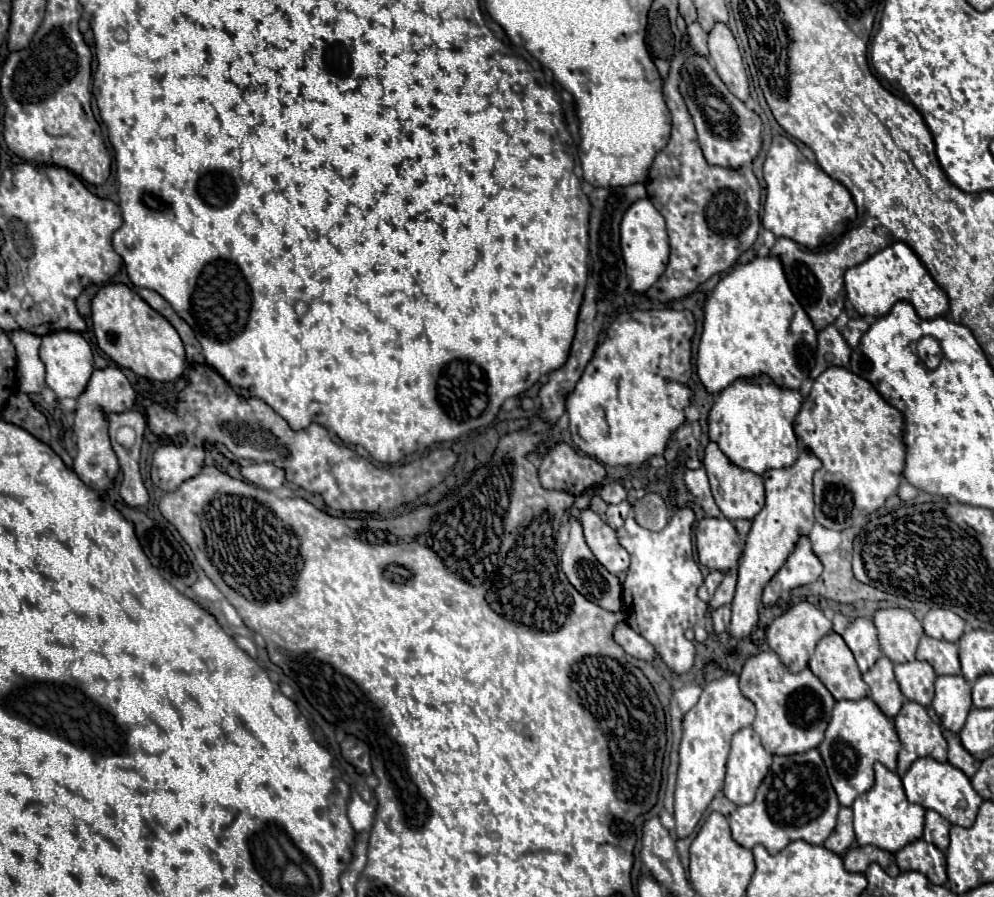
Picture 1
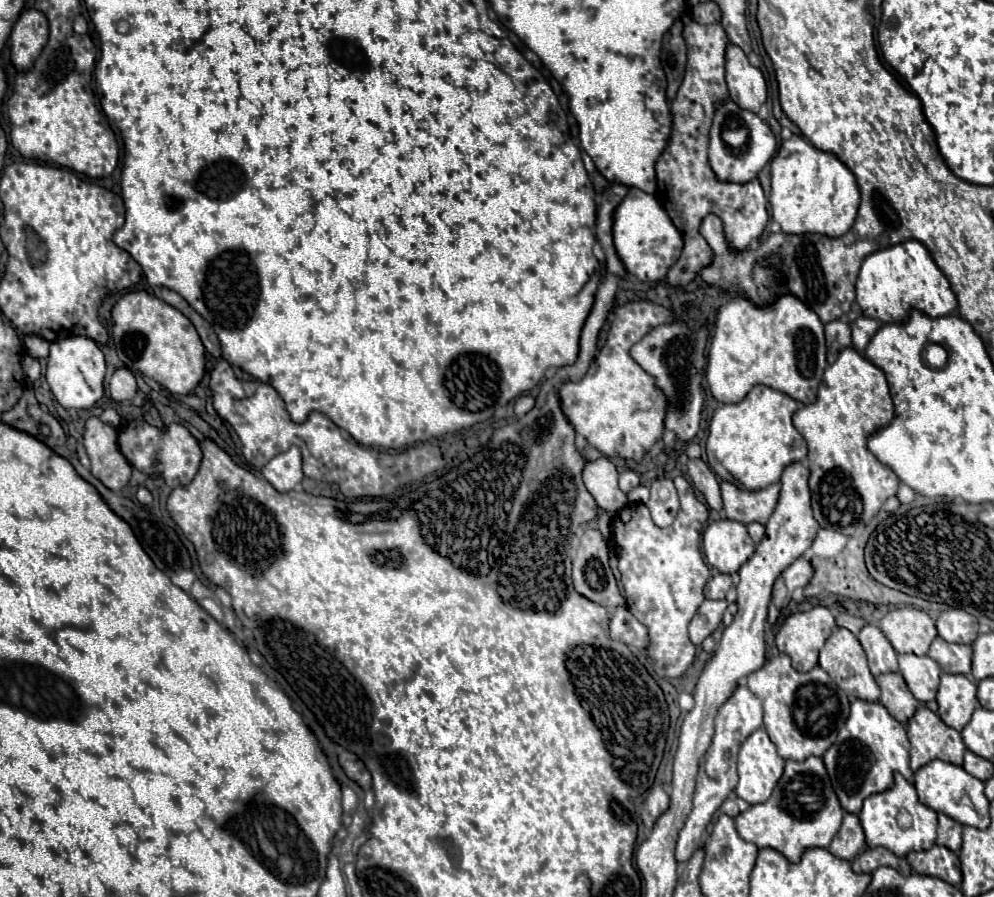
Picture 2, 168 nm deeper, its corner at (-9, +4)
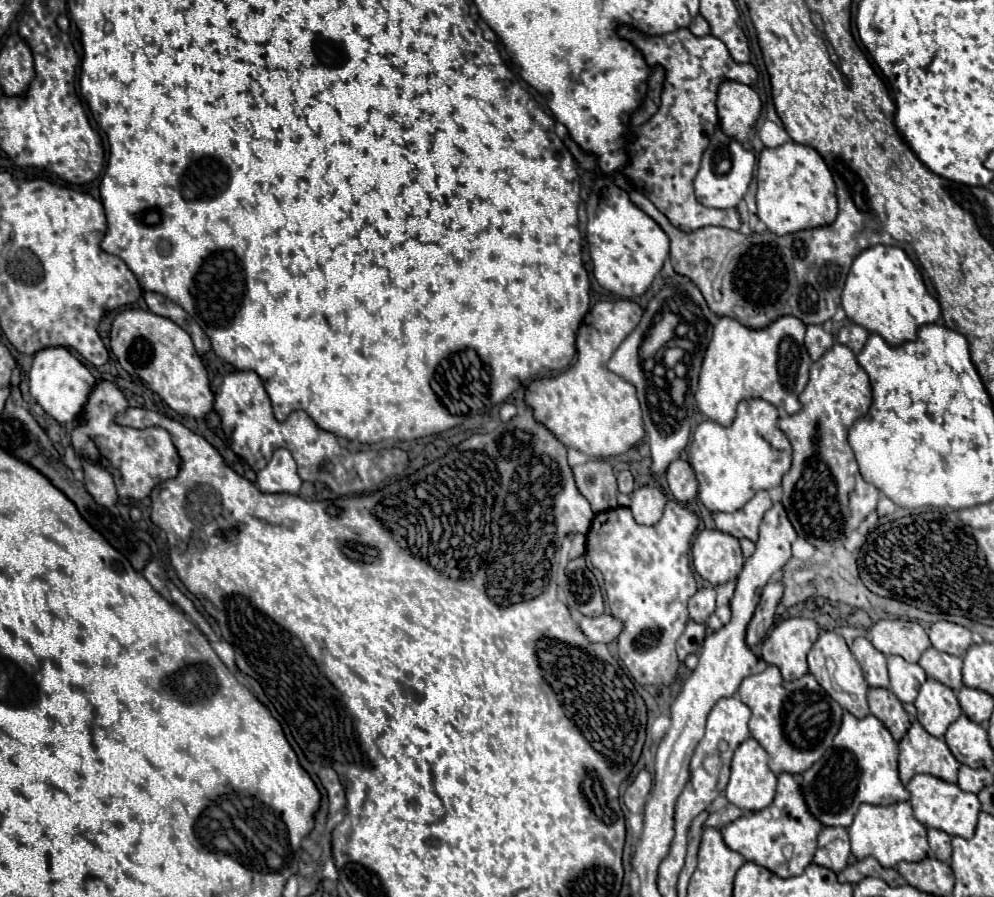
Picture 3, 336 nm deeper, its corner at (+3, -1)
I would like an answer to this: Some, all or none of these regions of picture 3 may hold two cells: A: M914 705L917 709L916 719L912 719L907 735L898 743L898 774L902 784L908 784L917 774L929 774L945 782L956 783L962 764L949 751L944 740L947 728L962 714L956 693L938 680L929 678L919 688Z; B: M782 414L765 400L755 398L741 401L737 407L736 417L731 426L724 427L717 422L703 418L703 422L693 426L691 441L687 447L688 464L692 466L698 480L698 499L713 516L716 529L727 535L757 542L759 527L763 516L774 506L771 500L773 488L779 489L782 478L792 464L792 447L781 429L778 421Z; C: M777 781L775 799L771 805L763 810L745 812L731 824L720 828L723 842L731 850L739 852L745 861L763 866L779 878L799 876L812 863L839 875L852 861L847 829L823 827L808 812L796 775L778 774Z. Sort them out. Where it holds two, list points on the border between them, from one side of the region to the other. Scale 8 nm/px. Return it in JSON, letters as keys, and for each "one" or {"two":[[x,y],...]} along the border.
{"A":{"two":[[915,719],[932,735],[943,738]]},"B":{"two":[[771,492],[767,489],[759,489],[738,509],[729,512],[717,511],[712,515]]},"C":{"two":[[823,827],[818,832],[812,862]]}}

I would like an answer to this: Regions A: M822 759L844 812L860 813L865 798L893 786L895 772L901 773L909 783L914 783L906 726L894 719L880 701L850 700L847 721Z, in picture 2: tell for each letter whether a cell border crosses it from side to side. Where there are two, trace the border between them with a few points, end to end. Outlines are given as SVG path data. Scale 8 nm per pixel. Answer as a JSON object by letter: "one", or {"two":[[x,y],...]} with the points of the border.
{"A":"one"}

